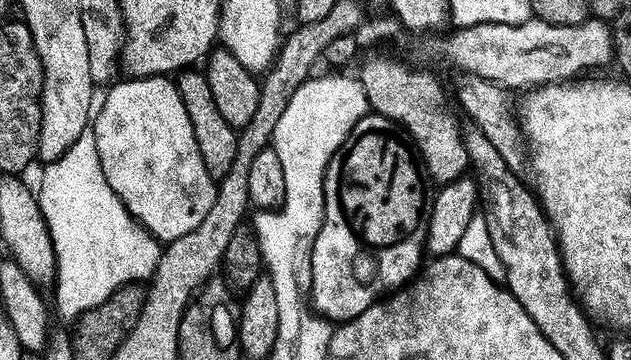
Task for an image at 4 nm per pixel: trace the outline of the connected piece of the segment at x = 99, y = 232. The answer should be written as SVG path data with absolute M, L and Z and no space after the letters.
M90 125L58 160L42 168L36 196L55 252L54 292L59 313L72 321L121 286L151 278L162 249L142 225L132 220L107 182Z

